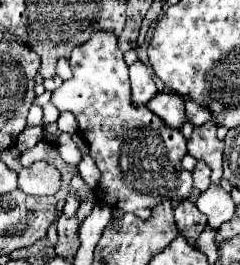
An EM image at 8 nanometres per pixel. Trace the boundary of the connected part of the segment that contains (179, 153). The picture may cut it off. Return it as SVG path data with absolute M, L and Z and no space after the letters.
M95 32L89 42L73 50L69 62L73 78L53 92L51 102L61 112L71 112L79 122L79 130L91 148L89 156L101 170L101 182L95 190L97 200L143 220L161 200L185 200L193 190L191 172L181 166L187 140L181 130L169 128L149 108L133 104L127 64L117 48L117 36Z

